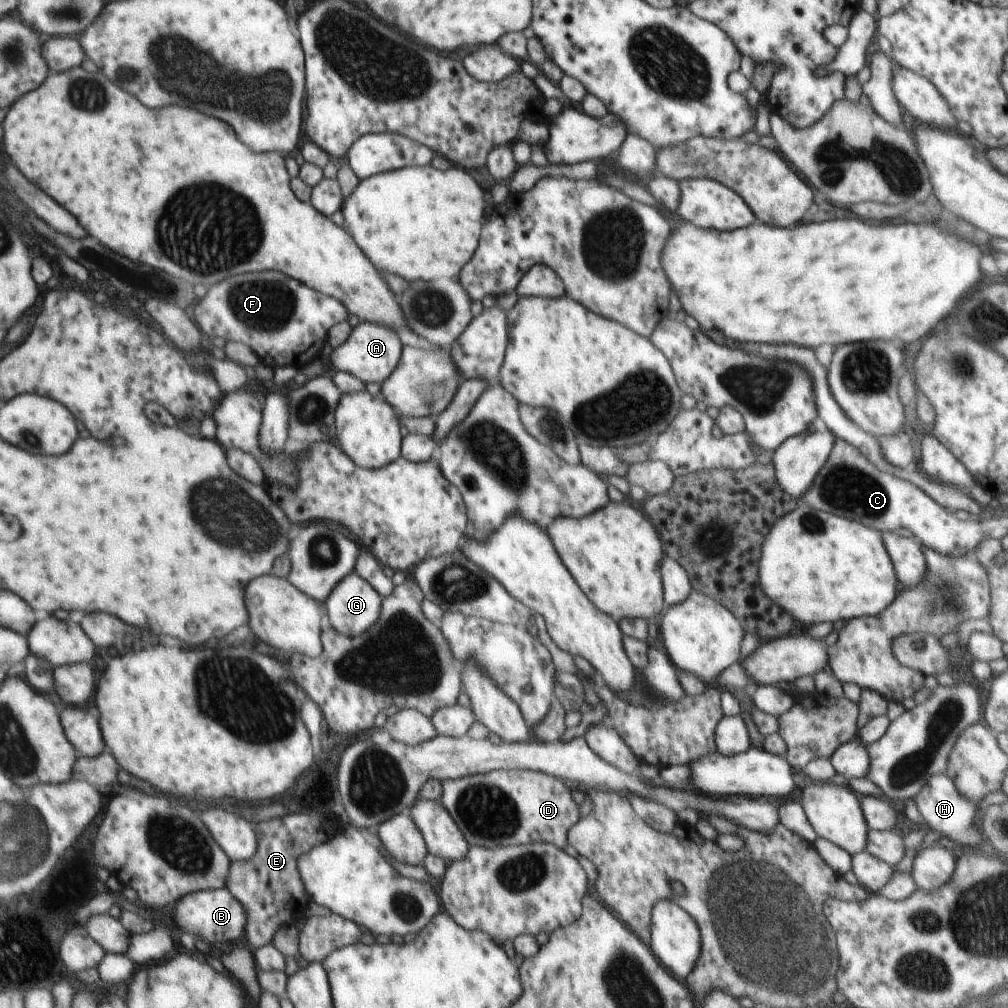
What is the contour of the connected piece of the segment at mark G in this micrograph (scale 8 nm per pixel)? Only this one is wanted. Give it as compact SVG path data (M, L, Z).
M358 573L342 577L325 600L332 628L344 636L362 634L376 622L381 598Z

